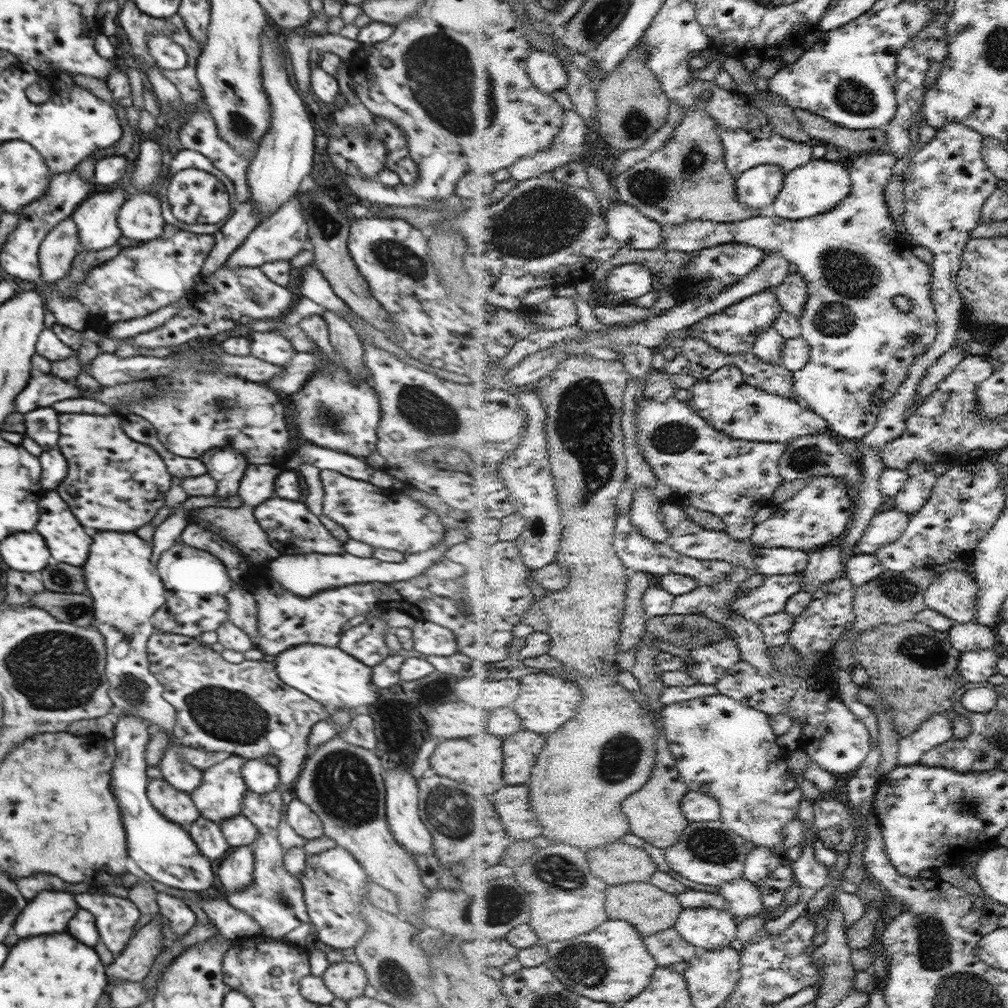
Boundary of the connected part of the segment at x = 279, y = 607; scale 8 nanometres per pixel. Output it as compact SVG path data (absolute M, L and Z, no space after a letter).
M197 509L190 510L185 519L202 526L208 532L214 532L215 536L226 540L239 558L249 565L246 580L252 583L250 590L253 593L254 600L258 606L258 637L256 637L256 644L254 648L262 650L265 654L276 656L280 652L286 651L290 647L298 644L323 644L329 647L338 647L342 636L342 626L352 620L355 616L365 615L369 616L376 608L376 602L382 596L382 583L380 582L365 582L348 584L336 588L320 590L315 595L309 597L298 596L290 591L284 589L272 575L270 575L269 568L266 568L266 574L254 574L259 562L252 562L243 552L236 548L216 526L210 525L196 519L194 512Z

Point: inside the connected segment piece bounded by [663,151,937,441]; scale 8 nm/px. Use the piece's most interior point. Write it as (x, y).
(854, 258)

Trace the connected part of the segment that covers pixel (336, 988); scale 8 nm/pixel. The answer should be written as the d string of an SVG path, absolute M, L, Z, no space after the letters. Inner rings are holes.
M346 961L330 964L322 978L335 998L345 1001L364 995L368 985L367 973L357 963Z

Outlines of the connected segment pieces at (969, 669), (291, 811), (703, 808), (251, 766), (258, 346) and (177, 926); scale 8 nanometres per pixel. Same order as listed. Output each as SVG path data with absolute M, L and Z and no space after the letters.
M992 649L961 652L960 673L967 682L984 682L998 673L996 664L1000 654Z
M288 798L286 818L288 824L307 841L324 835L322 820L312 812L311 808L296 798Z
M690 791L683 800L683 808L692 823L718 821L723 818L721 801L705 792Z
M246 759L242 763L242 778L250 791L266 794L281 787L281 766L273 766L264 759Z
M254 332L250 347L250 356L270 362L276 366L284 366L294 357L295 350L284 336L276 332Z
M164 892L157 893L159 913L168 919L170 928L177 936L185 937L196 924L196 914L190 910L182 899Z

